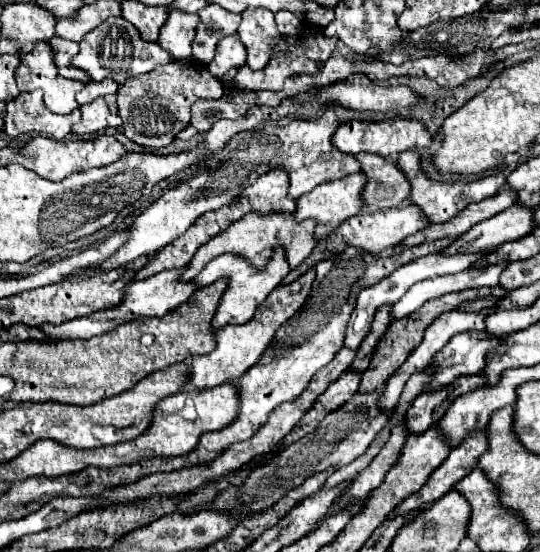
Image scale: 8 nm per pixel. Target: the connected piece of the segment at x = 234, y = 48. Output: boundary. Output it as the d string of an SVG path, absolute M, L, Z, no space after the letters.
M232 34L232 36L226 36L218 42L216 56L208 64L208 70L216 78L222 78L230 68L240 68L244 64L246 64L246 48L240 42L238 34Z

